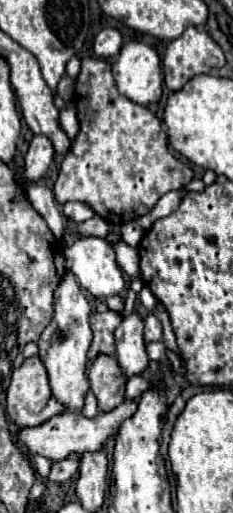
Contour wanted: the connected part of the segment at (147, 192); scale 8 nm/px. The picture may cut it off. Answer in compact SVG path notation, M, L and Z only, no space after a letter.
M81 60L73 102L79 118L79 134L63 158L55 182L59 204L79 200L107 222L125 224L147 214L165 192L183 188L193 180L193 170L169 150L159 118L147 106L139 106L117 92L111 66L105 60Z

